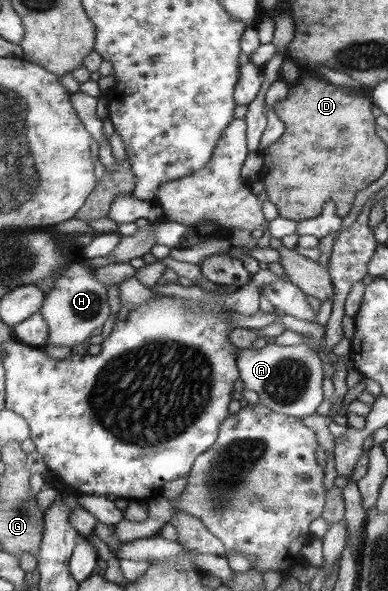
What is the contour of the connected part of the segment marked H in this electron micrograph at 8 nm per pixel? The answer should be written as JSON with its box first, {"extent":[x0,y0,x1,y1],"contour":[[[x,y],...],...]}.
{"extent":[39,260,109,349],"contour":[[[81,260],[71,261],[55,279],[52,289],[44,294],[44,303],[39,312],[47,327],[46,345],[72,349],[91,333],[91,329],[99,327],[107,319],[109,307],[107,307],[105,285]]]}

